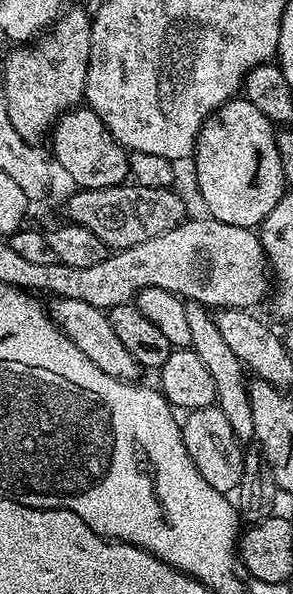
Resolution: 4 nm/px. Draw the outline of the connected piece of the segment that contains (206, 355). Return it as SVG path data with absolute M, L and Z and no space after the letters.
M196 303L187 304L187 324L189 334L191 334L191 343L188 348L193 349L195 355L199 355L199 359L203 359L203 364L207 366L207 372L211 375L212 382L215 383L217 408L223 411L223 415L227 415L227 423L238 442L252 442L254 440L255 419L251 419L247 369L231 351L230 345L226 344L222 332L216 326L214 314L208 308Z

